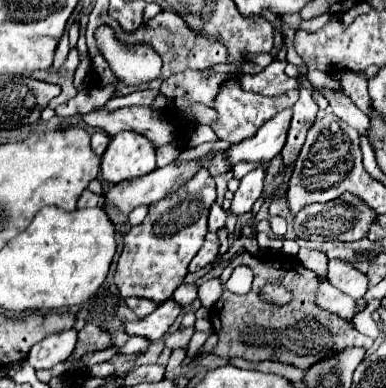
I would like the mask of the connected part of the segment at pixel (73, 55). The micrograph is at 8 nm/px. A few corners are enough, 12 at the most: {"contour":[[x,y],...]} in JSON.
{"contour":[[71,49],[65,65],[53,69],[39,71],[35,79],[63,87],[61,95],[75,97],[73,73],[79,65],[77,49]]}

